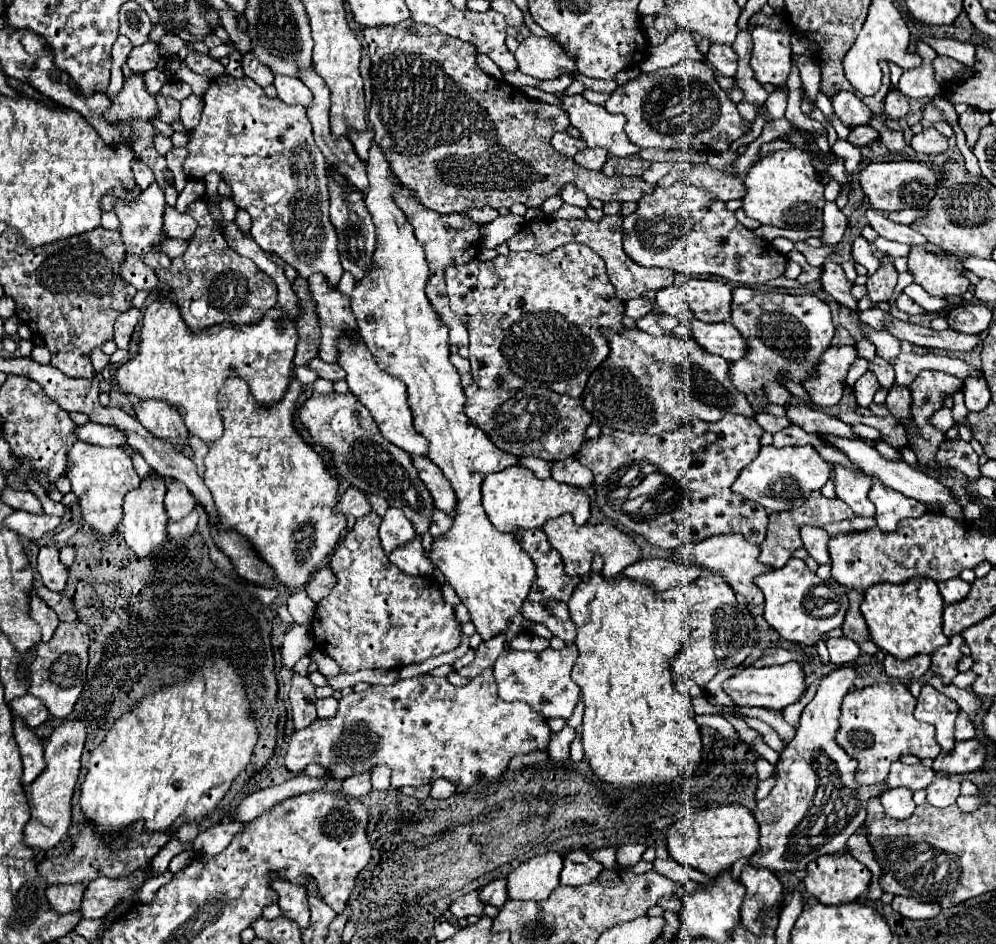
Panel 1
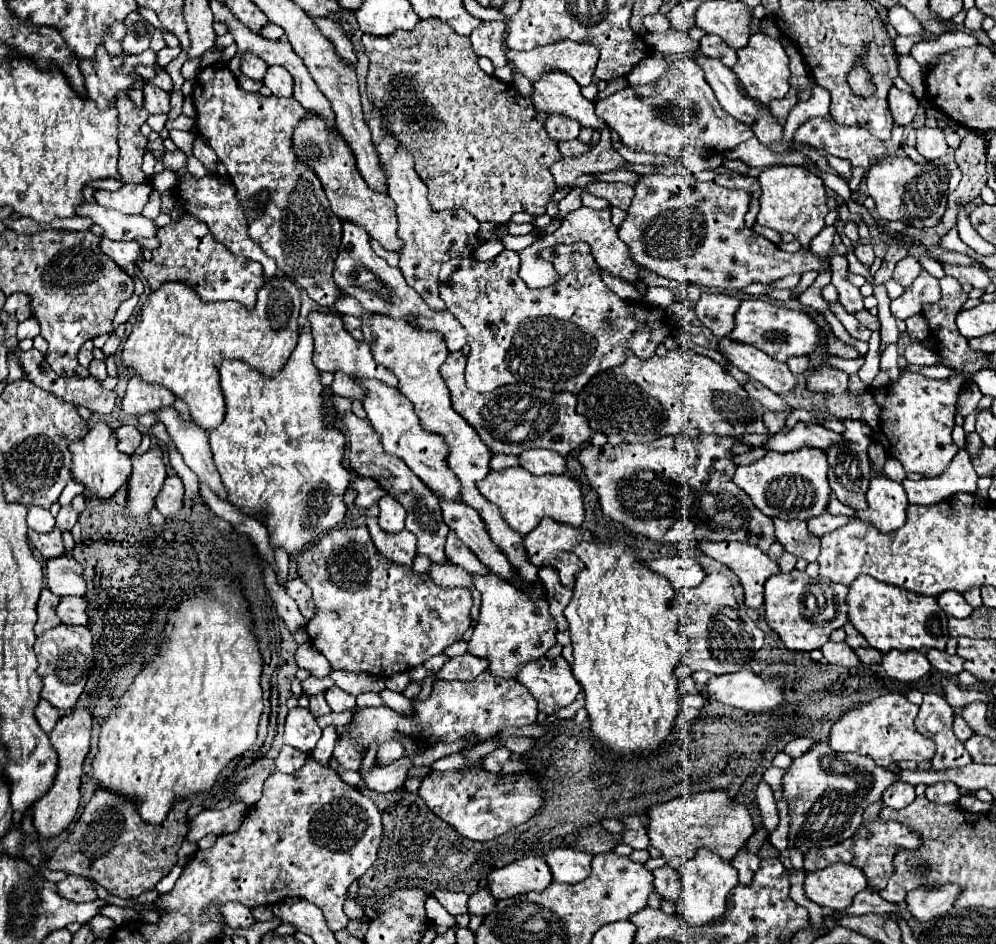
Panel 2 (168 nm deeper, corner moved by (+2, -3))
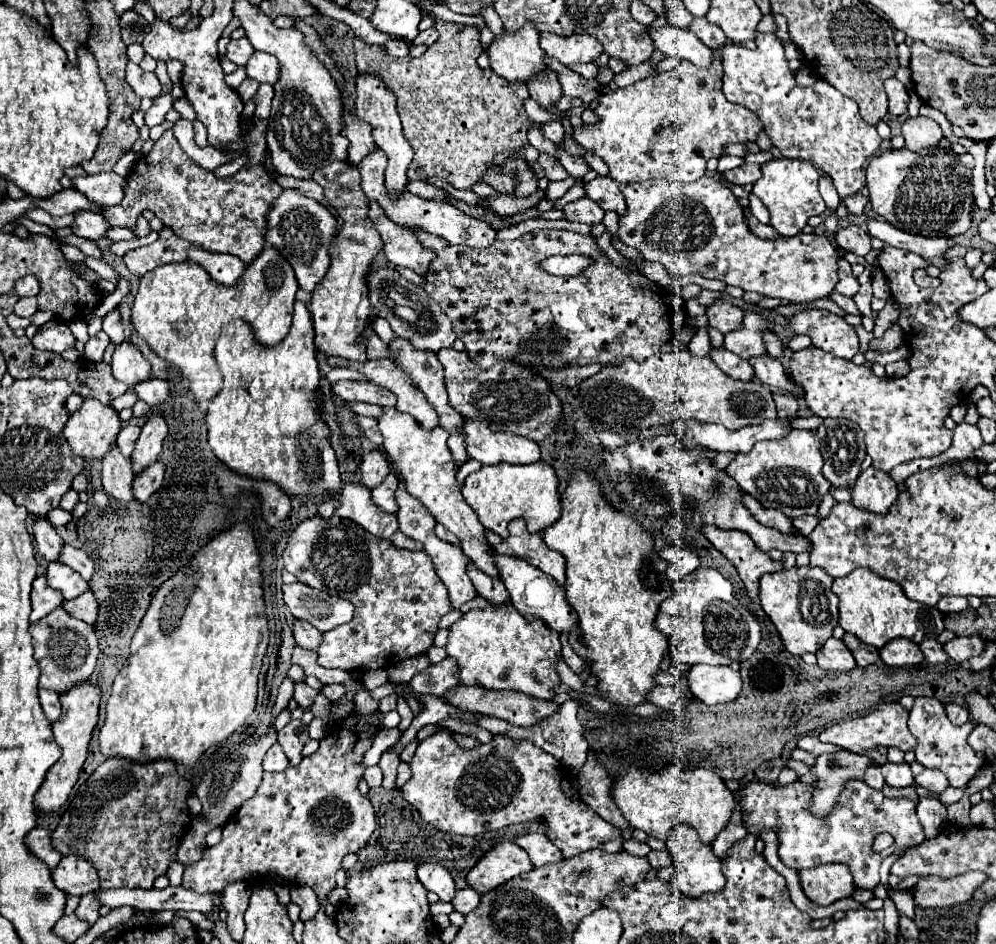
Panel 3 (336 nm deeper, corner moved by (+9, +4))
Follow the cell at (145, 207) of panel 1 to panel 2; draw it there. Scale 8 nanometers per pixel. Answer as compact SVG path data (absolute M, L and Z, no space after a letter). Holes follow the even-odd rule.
M125 184L117 192L105 192L97 190L95 200L97 204L111 208L111 210L121 210L123 214L141 214L143 206L147 204L151 194L151 184L137 186L137 184Z

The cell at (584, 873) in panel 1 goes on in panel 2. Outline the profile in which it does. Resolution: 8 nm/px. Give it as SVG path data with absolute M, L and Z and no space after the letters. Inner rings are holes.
M557 848L545 854L545 860L553 872L553 880L561 884L575 884L589 878L591 858L591 854L575 848Z

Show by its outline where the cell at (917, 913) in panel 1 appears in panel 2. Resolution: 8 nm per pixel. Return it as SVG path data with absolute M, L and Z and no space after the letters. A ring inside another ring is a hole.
M945 884L935 890L917 888L907 894L907 900L905 900L907 912L911 918L919 922L927 922L935 916L945 914L953 906L957 894L959 894L959 886L955 884Z

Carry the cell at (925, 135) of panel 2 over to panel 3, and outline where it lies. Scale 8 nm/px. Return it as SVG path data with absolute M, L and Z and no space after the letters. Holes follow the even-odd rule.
M918 115L902 125L902 137L906 139L906 149L920 151L924 147L936 145L942 139L942 129L936 121Z

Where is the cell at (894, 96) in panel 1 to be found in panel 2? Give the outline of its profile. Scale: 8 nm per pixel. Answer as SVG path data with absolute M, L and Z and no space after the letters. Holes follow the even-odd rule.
M895 86L889 90L889 110L891 110L895 124L901 124L901 126L909 124L915 118L917 106L919 106L919 102L913 94L901 92Z

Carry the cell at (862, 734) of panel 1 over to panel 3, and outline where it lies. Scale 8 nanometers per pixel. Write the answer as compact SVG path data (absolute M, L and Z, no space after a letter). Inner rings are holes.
M880 703L880 707L866 717L834 723L832 727L824 729L818 735L818 739L822 743L840 745L840 747L844 747L846 751L852 751L852 753L860 753L860 751L866 751L866 749L876 749L878 745L900 747L902 751L910 751L910 749L916 747L916 743L914 743L914 737L908 731L906 721L908 721L908 711L900 703Z

